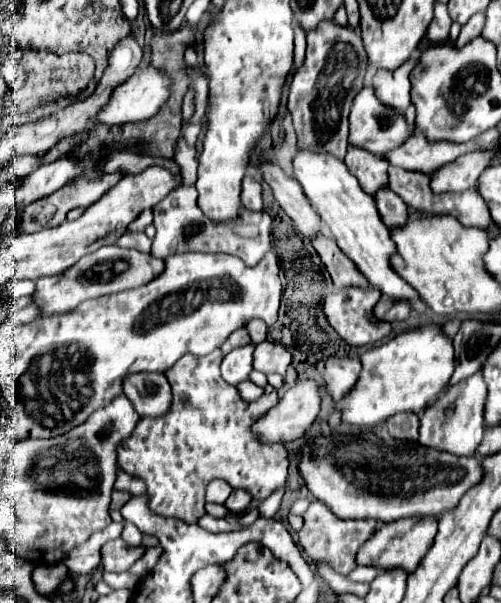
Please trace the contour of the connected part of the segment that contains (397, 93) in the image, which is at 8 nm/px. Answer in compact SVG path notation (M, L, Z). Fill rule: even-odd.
M408 59L396 71L376 71L374 75L374 91L386 105L396 109L406 109L411 103L410 73L416 67L418 59Z

